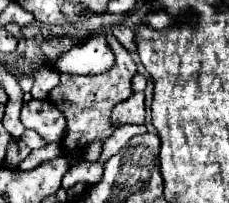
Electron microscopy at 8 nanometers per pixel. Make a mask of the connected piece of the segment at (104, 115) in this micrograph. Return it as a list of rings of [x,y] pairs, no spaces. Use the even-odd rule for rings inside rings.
[[[116,37],[110,39],[110,47],[114,47],[116,55],[114,69],[106,71],[106,75],[86,75],[86,79],[82,79],[80,75],[62,75],[62,83],[50,93],[50,101],[54,101],[68,119],[68,131],[64,131],[64,137],[60,141],[62,151],[80,151],[96,139],[106,141],[116,129],[110,121],[112,107],[132,95],[132,77],[136,73],[136,63],[132,55],[118,43]],[[66,79],[72,83],[66,83]]]

